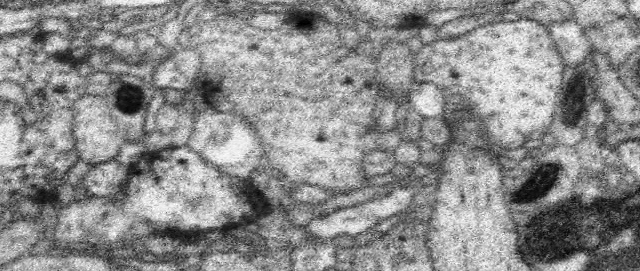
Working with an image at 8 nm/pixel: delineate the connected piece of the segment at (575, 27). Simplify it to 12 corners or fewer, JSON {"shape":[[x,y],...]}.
{"shape":[[574,19],[548,24],[566,66],[584,65],[592,48]]}

